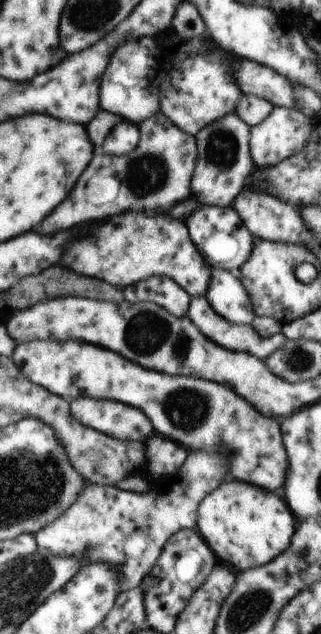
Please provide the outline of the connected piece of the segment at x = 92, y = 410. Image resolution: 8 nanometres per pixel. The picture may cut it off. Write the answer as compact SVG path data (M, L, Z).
M81 397L70 405L72 415L80 423L122 441L144 443L155 431L141 409L122 402Z

